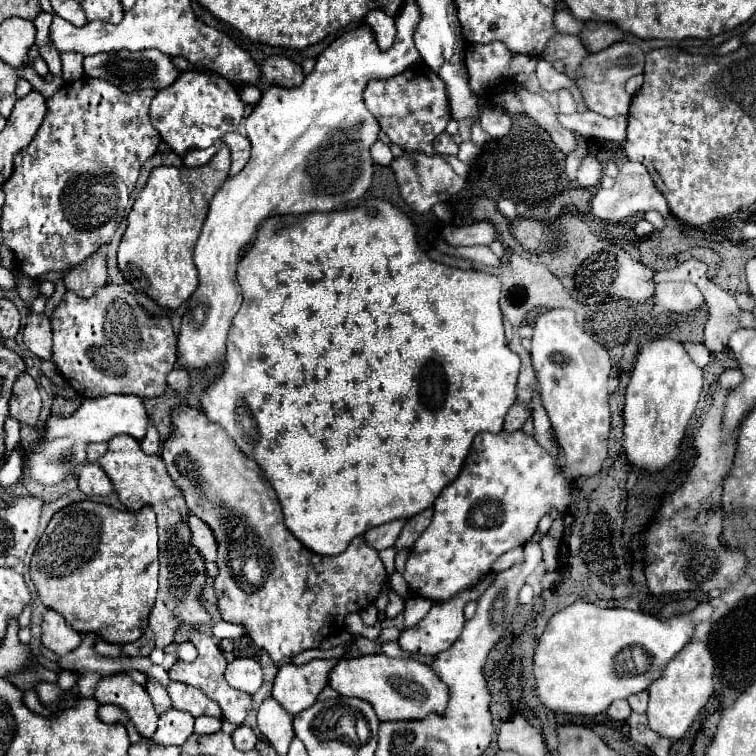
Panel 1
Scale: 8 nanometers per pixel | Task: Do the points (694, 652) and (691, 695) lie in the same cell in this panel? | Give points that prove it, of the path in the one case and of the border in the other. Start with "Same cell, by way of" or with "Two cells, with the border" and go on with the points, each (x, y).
Same cell, by way of (692, 674)

